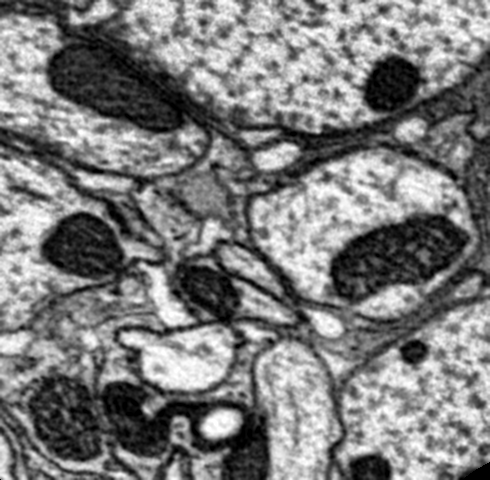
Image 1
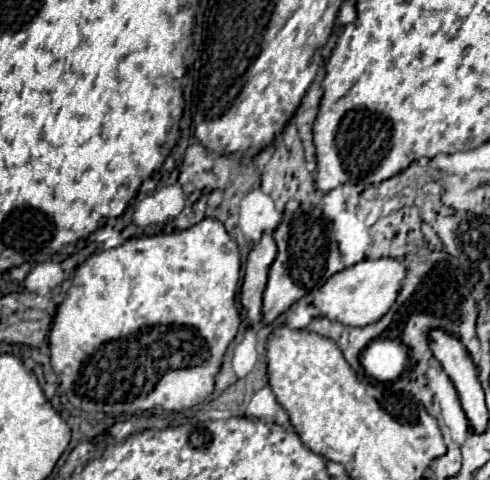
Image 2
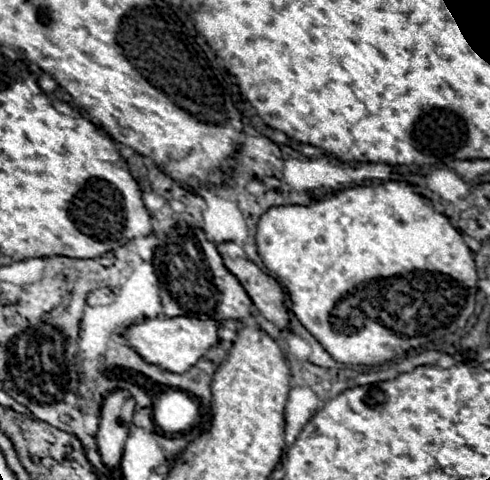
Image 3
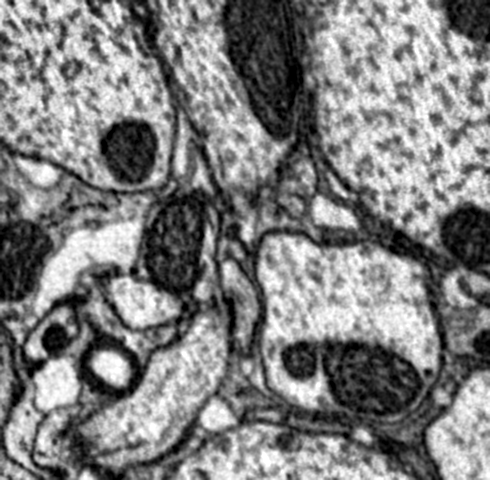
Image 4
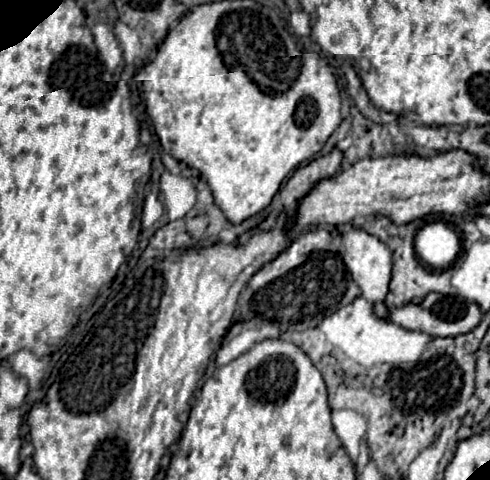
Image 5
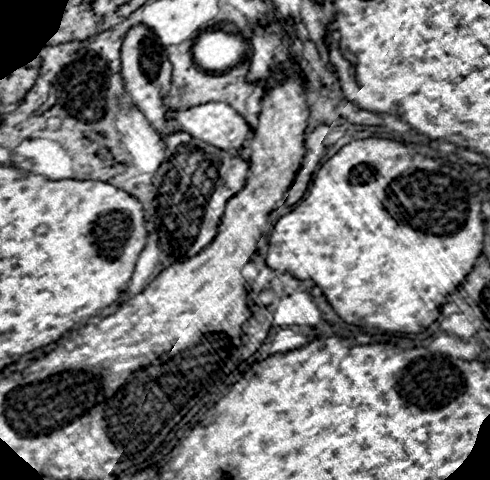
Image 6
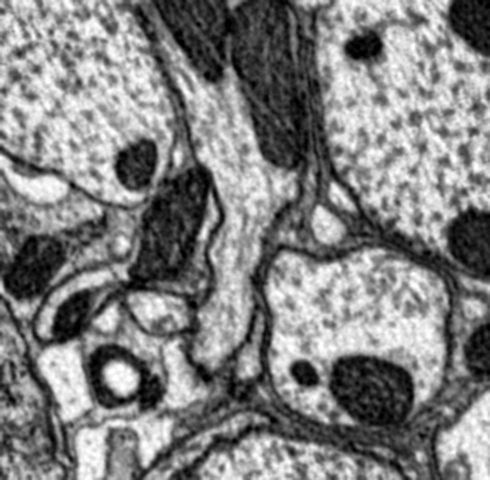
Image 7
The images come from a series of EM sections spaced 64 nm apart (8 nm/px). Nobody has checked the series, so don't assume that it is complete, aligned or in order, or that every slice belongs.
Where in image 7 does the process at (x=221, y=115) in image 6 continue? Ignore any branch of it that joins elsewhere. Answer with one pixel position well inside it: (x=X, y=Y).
(x=156, y=312)

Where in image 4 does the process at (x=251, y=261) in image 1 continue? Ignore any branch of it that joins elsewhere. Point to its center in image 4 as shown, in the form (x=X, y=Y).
(x=245, y=298)

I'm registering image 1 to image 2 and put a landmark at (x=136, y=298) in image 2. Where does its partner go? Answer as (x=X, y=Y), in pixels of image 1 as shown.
(x=363, y=208)

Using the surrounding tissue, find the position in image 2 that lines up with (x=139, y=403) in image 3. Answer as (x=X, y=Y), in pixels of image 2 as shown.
(x=413, y=336)

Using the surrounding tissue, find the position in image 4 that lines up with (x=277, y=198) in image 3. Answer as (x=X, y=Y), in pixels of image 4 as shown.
(x=293, y=217)

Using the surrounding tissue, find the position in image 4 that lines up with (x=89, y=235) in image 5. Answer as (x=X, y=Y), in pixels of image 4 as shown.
(x=362, y=126)

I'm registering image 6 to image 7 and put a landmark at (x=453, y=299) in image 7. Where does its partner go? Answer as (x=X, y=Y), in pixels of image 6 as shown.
(x=443, y=320)

